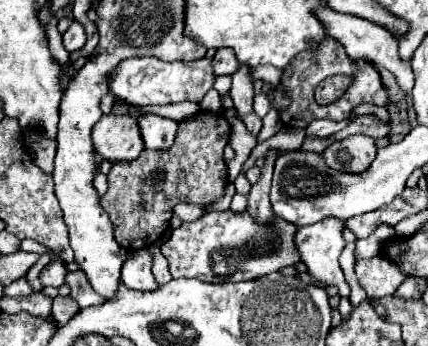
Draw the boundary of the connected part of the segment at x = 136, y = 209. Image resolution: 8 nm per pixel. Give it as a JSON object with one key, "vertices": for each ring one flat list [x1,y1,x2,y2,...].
{"vertices":[[197,112,179,122,173,146,165,150,145,148,131,162,113,162,107,174,109,188,101,196,101,206,115,226,115,240,125,250,149,248,171,220,171,210,179,202,209,206,217,202,227,186,227,166,223,148,229,144,231,126,223,114]]}

